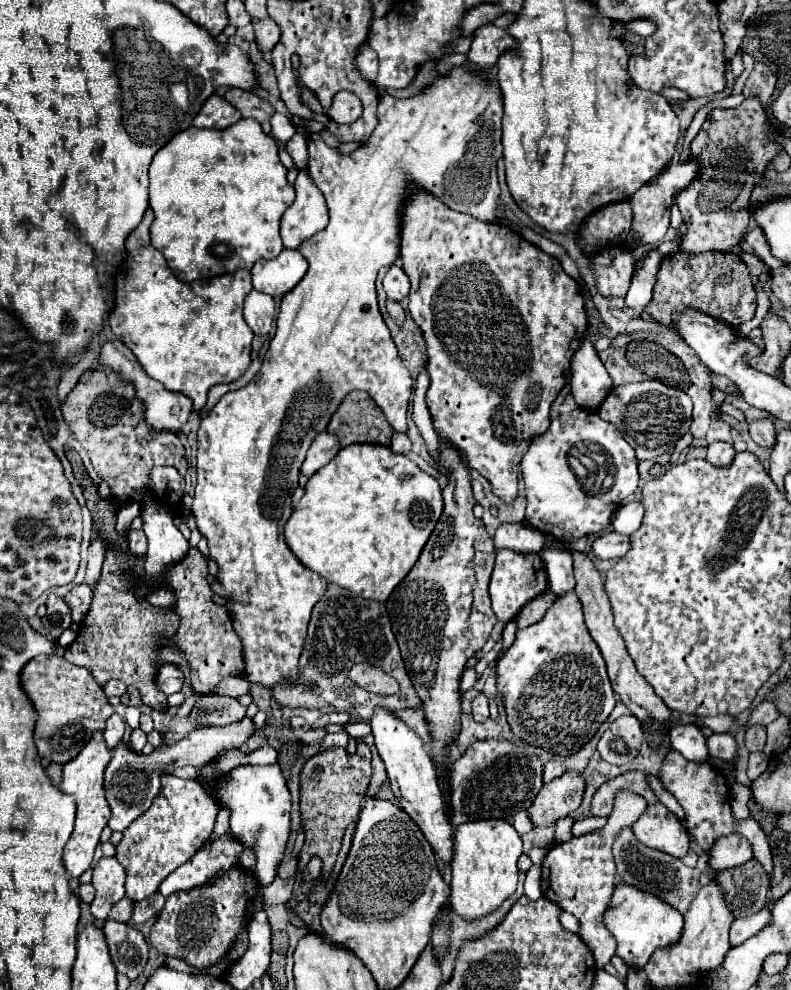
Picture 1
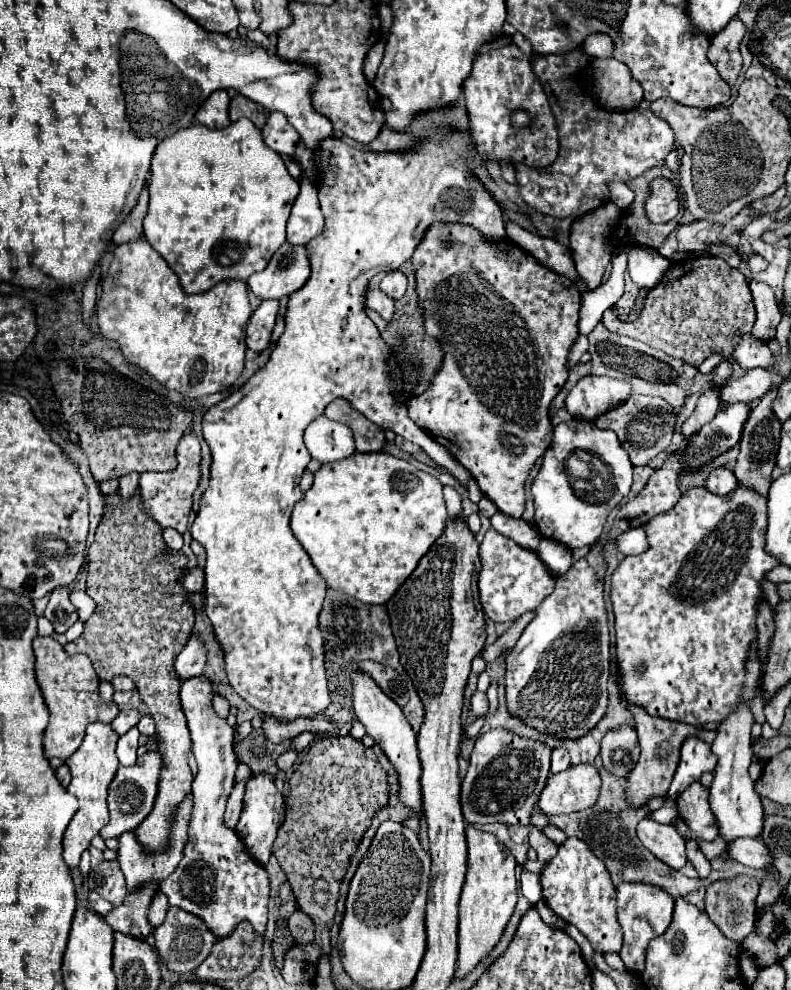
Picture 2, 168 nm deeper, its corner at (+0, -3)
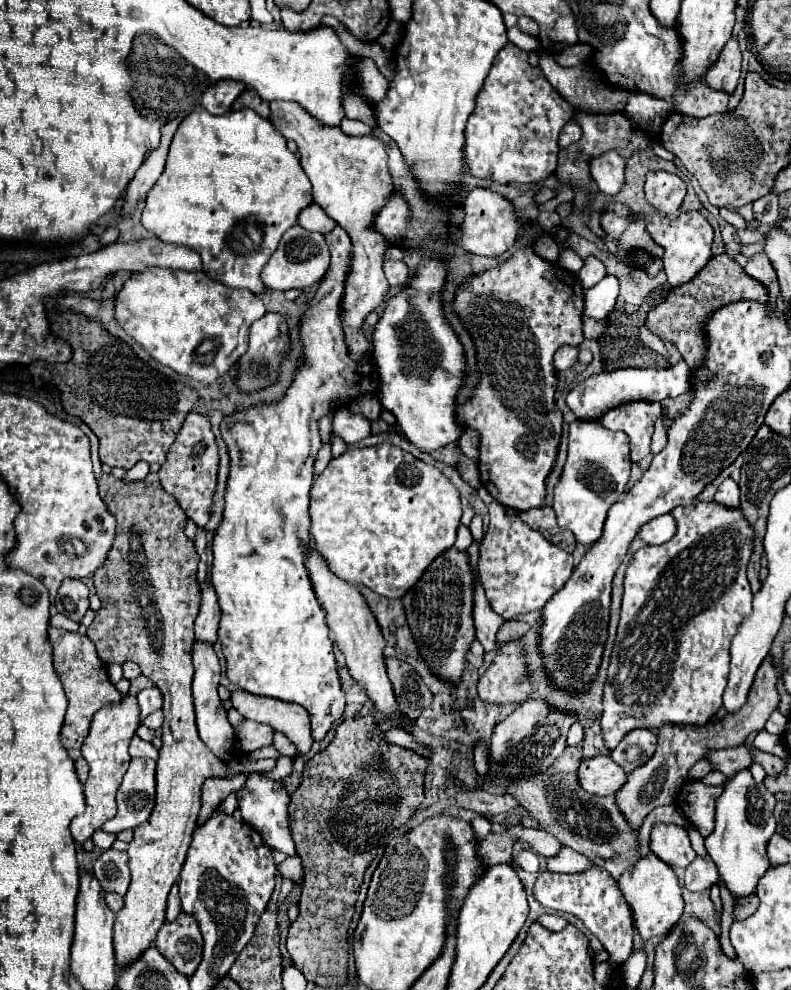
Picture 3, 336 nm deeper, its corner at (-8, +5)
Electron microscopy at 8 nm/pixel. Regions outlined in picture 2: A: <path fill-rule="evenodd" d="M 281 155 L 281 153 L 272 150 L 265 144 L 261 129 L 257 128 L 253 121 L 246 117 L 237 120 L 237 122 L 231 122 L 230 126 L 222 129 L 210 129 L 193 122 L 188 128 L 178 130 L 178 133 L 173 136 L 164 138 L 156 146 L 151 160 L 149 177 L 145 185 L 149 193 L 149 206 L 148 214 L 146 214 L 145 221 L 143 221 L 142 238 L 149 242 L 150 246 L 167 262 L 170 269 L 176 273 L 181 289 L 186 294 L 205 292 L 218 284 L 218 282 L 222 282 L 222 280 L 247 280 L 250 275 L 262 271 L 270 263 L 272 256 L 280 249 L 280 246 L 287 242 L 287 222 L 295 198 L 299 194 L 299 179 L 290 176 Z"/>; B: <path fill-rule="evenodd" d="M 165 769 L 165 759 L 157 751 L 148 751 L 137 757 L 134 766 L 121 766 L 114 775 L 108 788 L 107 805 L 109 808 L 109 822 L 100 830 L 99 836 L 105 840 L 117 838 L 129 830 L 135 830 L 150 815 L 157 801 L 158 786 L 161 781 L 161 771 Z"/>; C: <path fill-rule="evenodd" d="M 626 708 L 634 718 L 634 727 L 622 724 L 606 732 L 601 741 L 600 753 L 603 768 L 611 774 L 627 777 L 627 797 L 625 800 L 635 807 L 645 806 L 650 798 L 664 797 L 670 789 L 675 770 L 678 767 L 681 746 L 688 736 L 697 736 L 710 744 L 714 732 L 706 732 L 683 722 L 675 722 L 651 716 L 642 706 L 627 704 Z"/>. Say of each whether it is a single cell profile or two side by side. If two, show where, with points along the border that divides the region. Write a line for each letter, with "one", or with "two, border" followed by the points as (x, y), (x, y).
A: one
B: one
C: two, border (634, 727), (640, 753), (637, 762), (627, 774), (627, 777)

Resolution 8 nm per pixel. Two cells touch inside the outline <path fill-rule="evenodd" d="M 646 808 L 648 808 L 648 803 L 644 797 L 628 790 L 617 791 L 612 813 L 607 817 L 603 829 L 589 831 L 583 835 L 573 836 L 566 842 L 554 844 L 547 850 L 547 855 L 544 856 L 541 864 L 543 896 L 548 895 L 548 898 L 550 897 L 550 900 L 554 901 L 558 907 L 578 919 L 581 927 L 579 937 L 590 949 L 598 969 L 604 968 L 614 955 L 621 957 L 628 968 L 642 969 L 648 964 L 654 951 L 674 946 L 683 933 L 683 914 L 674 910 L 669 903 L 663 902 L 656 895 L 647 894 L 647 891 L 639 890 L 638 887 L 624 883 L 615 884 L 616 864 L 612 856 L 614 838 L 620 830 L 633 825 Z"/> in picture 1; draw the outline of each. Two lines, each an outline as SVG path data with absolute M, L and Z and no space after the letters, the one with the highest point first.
M628 790L617 791L613 810L607 817L603 829L589 831L579 836L573 836L566 842L556 843L547 850L541 869L541 887L544 895L548 895L563 911L574 915L580 922L580 936L594 956L597 968L604 968L614 957L617 949L615 937L604 924L604 913L610 905L615 889L616 864L612 856L612 844L620 830L634 824L648 808L644 797Z
M627 884L615 886L610 905L604 913L604 924L617 942L616 956L621 957L628 968L642 969L654 951L674 946L683 933L683 914L669 903Z

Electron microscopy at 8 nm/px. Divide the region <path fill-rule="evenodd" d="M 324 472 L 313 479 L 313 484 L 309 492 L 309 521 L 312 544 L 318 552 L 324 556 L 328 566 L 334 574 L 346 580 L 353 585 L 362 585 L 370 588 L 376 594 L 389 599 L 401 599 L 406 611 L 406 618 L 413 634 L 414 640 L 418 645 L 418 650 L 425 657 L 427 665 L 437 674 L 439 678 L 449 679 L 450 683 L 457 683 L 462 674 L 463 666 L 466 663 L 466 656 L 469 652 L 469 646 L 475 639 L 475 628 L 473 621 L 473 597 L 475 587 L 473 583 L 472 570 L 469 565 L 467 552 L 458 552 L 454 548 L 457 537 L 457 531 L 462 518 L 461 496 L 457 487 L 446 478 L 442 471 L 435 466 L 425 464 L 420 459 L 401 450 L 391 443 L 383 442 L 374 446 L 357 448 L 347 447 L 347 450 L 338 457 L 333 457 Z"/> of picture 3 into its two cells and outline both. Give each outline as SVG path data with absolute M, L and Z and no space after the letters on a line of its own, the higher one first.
M388 441L368 448L347 447L347 450L343 454L333 457L329 463L324 468L324 472L313 479L313 484L309 492L309 521L311 524L310 533L313 546L327 560L330 570L339 576L339 578L342 578L342 580L346 580L346 582L353 585L368 587L373 592L376 592L376 594L389 599L401 599L416 585L416 582L420 580L423 572L430 567L434 559L441 556L446 550L454 547L457 531L459 526L461 526L460 518L462 518L461 496L457 487L443 475L439 468L431 466L428 463L425 464L425 462L401 450L401 448L393 446Z
M453 547L434 559L430 567L423 572L420 580L416 582L416 585L401 598L411 632L418 645L418 650L425 657L427 665L430 665L434 674L437 674L439 678L449 679L450 683L457 683L459 681L463 666L466 663L469 646L475 639L473 621L474 592L475 587L468 554L467 552L458 552Z

